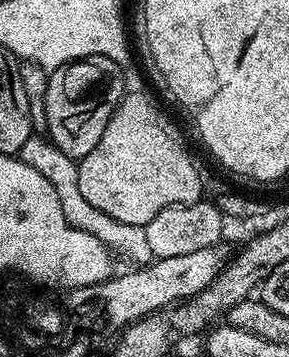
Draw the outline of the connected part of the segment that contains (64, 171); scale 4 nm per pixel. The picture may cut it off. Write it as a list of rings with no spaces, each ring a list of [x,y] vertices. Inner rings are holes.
[[[33,134],[27,139],[25,145],[20,150],[18,156],[24,163],[31,168],[38,170],[51,184],[55,185],[55,192],[61,202],[62,213],[66,216],[66,221],[70,222],[76,229],[82,229],[95,235],[103,241],[117,256],[124,255],[136,265],[146,265],[153,259],[150,244],[147,243],[146,231],[144,227],[127,225],[126,222],[115,221],[109,214],[102,213],[87,201],[82,194],[82,189],[78,188],[78,167],[79,164],[68,154],[58,150],[51,140],[39,134]]]

